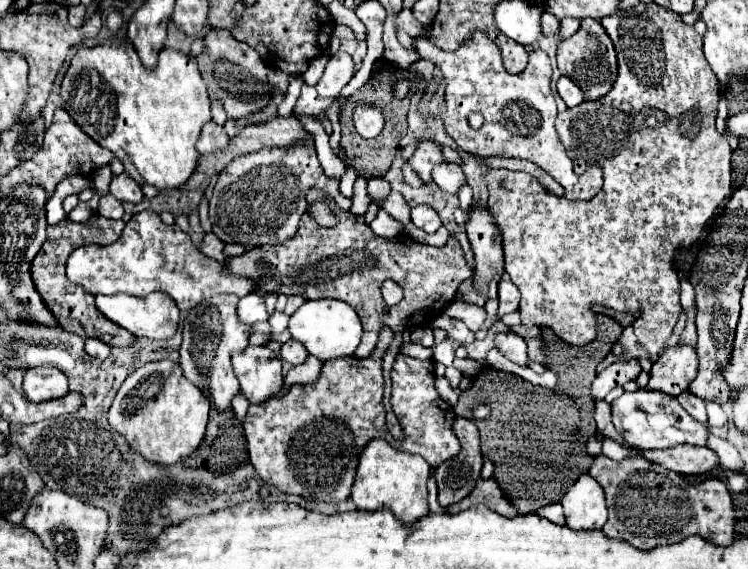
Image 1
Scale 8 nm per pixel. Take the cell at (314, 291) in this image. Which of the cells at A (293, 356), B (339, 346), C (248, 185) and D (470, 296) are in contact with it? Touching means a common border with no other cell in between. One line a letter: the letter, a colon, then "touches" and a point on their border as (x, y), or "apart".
A: apart
B: touches (354, 311)
C: touches (281, 242)
D: touches (461, 283)

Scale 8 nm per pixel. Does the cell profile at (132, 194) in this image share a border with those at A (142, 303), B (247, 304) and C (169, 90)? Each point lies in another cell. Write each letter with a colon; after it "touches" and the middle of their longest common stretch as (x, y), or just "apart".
A: apart
B: apart
C: touches (132, 177)

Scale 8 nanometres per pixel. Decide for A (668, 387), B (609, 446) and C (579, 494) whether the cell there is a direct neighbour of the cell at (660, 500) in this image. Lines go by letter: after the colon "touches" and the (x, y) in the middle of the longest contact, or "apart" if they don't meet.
A: apart
B: touches (615, 459)
C: touches (604, 497)

